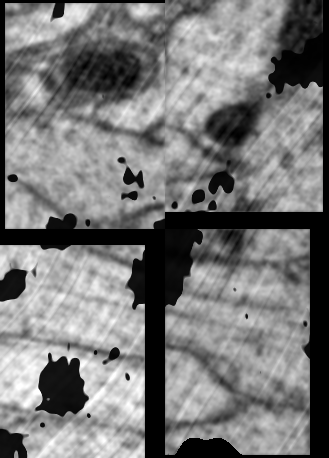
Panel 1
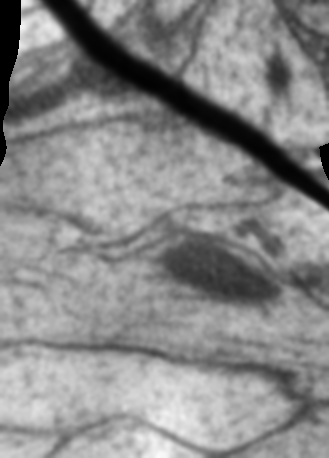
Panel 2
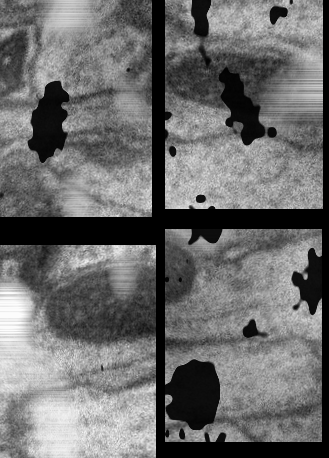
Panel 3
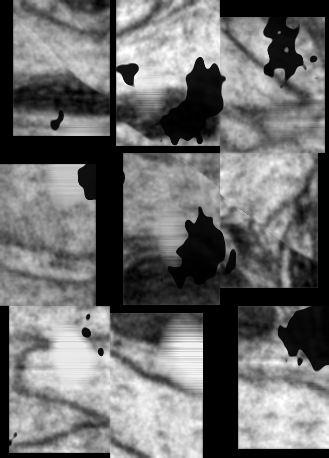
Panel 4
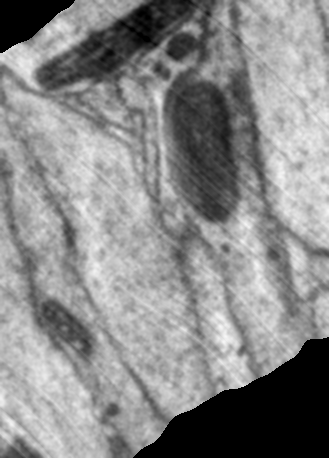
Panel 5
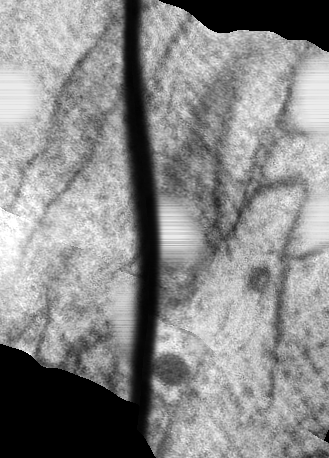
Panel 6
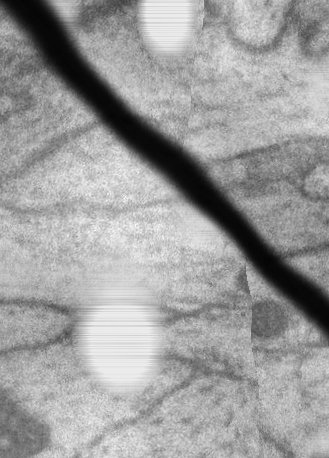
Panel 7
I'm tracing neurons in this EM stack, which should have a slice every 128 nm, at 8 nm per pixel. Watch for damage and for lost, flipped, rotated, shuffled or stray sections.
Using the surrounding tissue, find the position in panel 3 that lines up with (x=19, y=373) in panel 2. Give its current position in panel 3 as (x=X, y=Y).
(x=300, y=370)

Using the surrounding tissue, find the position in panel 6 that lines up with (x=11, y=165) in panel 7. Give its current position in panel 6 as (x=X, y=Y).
(x=157, y=18)

